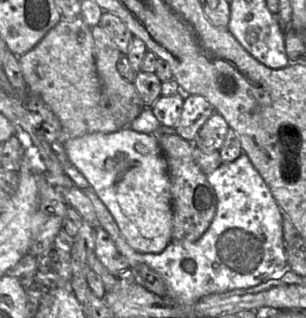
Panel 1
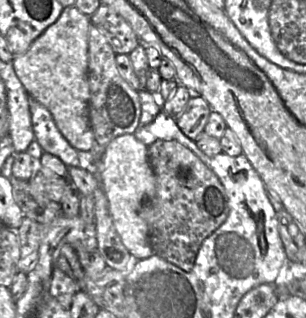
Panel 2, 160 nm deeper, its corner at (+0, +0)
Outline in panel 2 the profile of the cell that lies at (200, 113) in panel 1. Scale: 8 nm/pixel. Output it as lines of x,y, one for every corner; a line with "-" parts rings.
193,96
176,117
176,124
186,137
195,141
203,133
210,113
207,102
201,96

